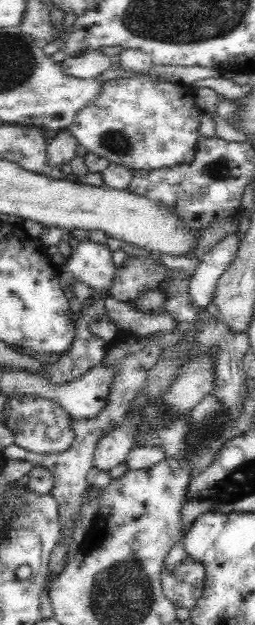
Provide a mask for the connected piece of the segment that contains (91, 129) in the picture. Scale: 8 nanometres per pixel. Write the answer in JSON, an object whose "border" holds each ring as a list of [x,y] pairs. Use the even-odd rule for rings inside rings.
{"border":[[[134,74],[130,77],[115,78],[113,81],[107,80],[106,84],[103,84],[102,91],[99,93],[97,100],[91,101],[90,104],[83,108],[82,111],[78,112],[75,120],[67,127],[70,135],[75,137],[77,144],[84,147],[86,152],[93,153],[110,163],[122,164],[135,171],[143,170],[153,170],[160,168],[169,168],[170,166],[188,163],[192,161],[192,152],[194,151],[196,145],[198,144],[199,134],[199,107],[191,95],[187,95],[187,87],[181,84],[169,83],[167,81],[157,81],[152,77],[147,77],[145,74]]]}

